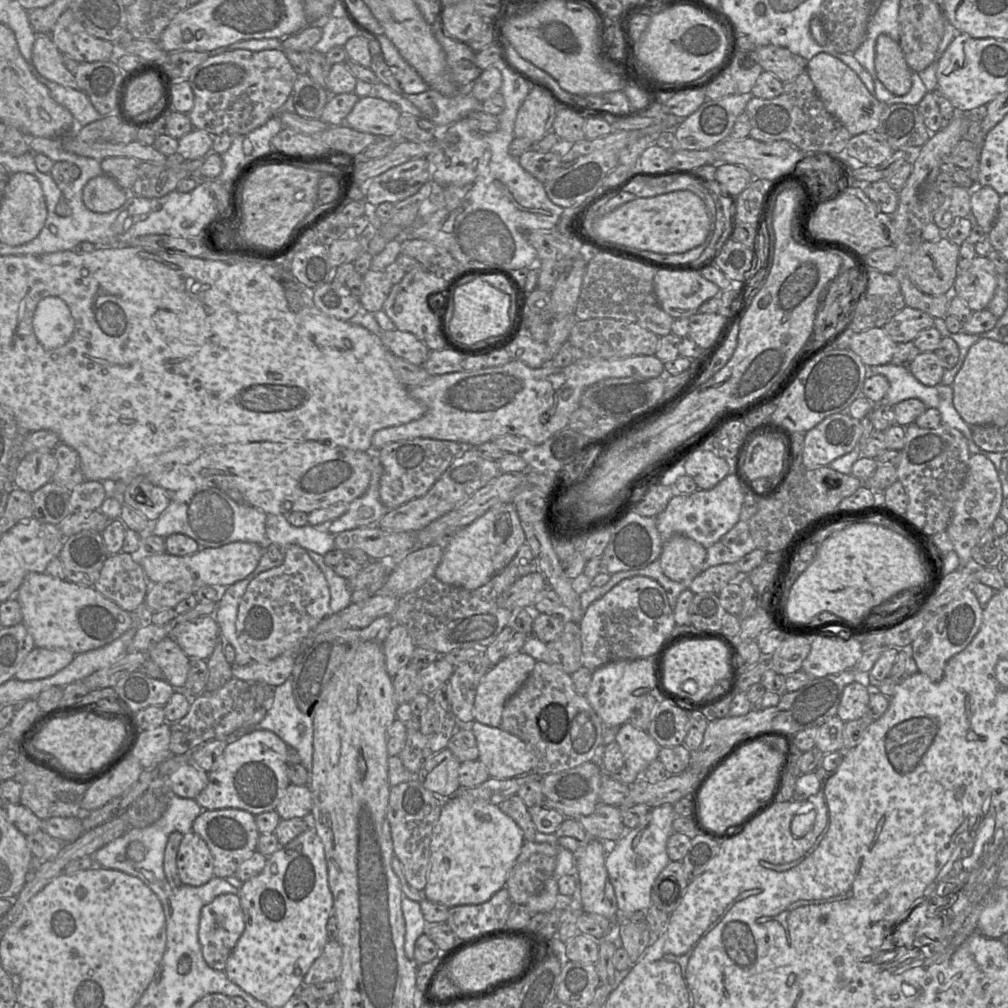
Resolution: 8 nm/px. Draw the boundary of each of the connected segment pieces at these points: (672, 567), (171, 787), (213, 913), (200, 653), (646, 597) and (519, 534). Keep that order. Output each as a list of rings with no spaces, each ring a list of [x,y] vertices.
[[[676,534],[663,542],[659,562],[663,573],[673,581],[696,577],[707,556],[707,548],[695,540]]]
[[[187,763],[163,781],[165,781],[166,791],[170,794],[196,799],[208,784],[208,772],[196,767],[193,763]]]
[[[222,894],[203,907],[198,938],[207,964],[223,971],[245,930],[245,917],[238,895]]]
[[[214,615],[200,616],[176,626],[172,638],[189,658],[207,661],[220,641],[220,627]]]
[[[633,576],[591,603],[578,625],[582,666],[594,671],[615,660],[650,658],[676,623],[664,588],[648,576]]]
[[[498,504],[456,531],[442,544],[443,556],[434,576],[448,585],[477,589],[506,567],[524,543],[525,534],[514,505]]]

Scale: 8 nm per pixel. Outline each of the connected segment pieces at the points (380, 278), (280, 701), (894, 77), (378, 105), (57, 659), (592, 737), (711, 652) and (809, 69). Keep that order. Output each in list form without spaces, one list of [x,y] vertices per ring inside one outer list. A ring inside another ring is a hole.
[[[370,268],[363,275],[363,292],[359,297],[361,310],[375,313],[383,309],[392,286],[384,270]]]
[[[288,678],[283,684],[274,688],[274,696],[267,706],[267,713],[263,720],[251,727],[242,727],[229,734],[225,741],[227,744],[235,742],[242,736],[257,730],[269,730],[280,737],[288,746],[298,751],[301,763],[309,772],[311,778],[313,766],[313,721],[309,714],[305,714],[297,707],[292,690],[292,680]],[[299,725],[303,726],[303,731],[299,730]]]
[[[880,34],[876,40],[875,69],[878,80],[893,95],[903,96],[910,91],[912,86],[912,70],[906,63],[899,42],[886,34]]]
[[[361,97],[344,122],[349,128],[378,137],[397,137],[401,112],[385,100]]]
[[[35,647],[26,656],[14,678],[30,681],[53,676],[69,665],[75,655],[71,650],[63,648]]]
[[[536,661],[521,687],[505,703],[500,728],[519,737],[534,752],[536,766],[528,773],[545,776],[591,762],[598,746],[603,744],[604,724],[584,695],[574,690],[571,675],[557,665]]]
[[[696,639],[673,643],[661,656],[660,685],[663,689],[694,700],[706,696],[715,683],[728,674],[727,649],[718,640]]]
[[[819,53],[806,63],[805,71],[826,110],[839,120],[852,136],[878,128],[880,116],[889,105],[873,96],[850,67],[827,53]]]

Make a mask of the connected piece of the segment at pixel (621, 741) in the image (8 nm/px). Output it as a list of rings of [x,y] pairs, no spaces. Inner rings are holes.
[[[628,721],[617,728],[615,741],[620,746],[625,766],[638,775],[658,759],[660,746],[657,742],[646,730],[634,727]]]

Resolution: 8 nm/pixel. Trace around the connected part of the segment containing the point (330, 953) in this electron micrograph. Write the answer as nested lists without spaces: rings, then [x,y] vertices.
[[[328,941],[321,955],[306,973],[303,984],[313,985],[337,980],[341,973],[342,948],[338,941]]]

